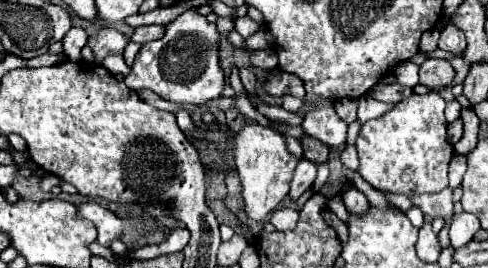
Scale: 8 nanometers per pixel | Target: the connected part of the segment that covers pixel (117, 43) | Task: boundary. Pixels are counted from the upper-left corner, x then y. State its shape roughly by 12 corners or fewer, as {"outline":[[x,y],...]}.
{"outline":[[100,26],[88,40],[98,64],[108,54],[122,54],[126,36]]}

